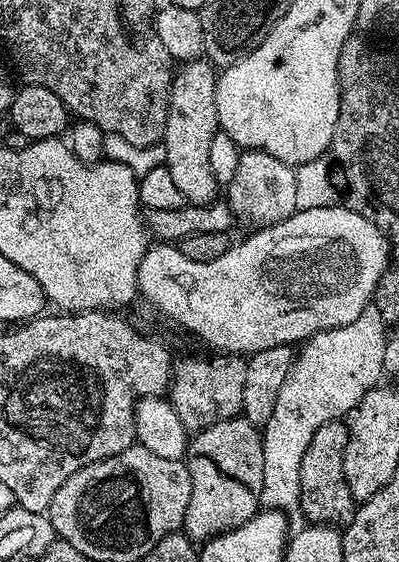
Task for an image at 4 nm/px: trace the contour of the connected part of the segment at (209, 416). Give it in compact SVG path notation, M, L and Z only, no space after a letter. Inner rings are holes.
M218 354L215 357L215 360L205 360L202 356L190 356L173 365L168 399L187 430L207 428L218 420L230 420L242 411L247 361L238 354Z

